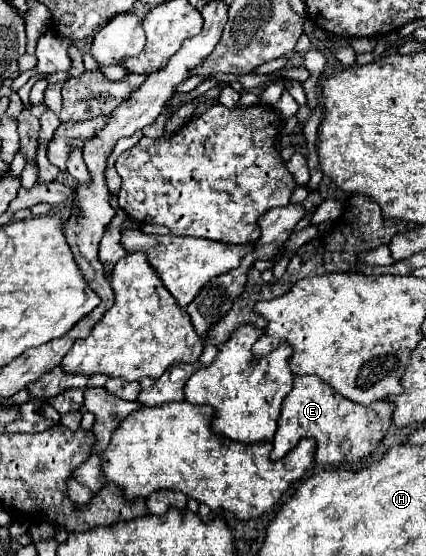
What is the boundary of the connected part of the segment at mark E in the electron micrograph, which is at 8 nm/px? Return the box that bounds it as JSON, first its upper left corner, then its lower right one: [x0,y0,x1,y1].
[271,376,393,464]

